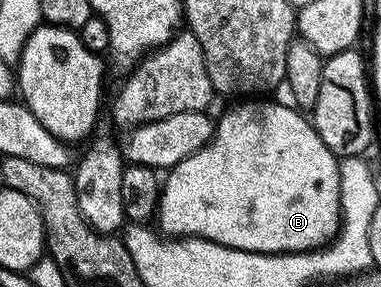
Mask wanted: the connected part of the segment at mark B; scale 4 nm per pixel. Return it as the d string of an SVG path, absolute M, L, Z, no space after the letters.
M244 101L241 107L236 107L233 111L228 111L224 116L219 117L218 122L215 124L215 138L211 143L206 145L204 149L198 152L194 157L190 157L186 161L179 163L177 167L171 168L167 172L166 178L162 183L162 194L160 197L160 210L158 212L158 224L160 223L159 230L163 232L165 236L172 239L205 239L211 243L217 243L223 247L229 247L235 251L248 251L251 255L302 255L306 251L318 251L327 248L328 244L340 234L340 228L342 226L342 216L340 214L340 164L341 160L336 157L335 153L323 143L322 137L319 136L315 127L295 106L287 105L283 107L280 103L252 103L256 101Z

